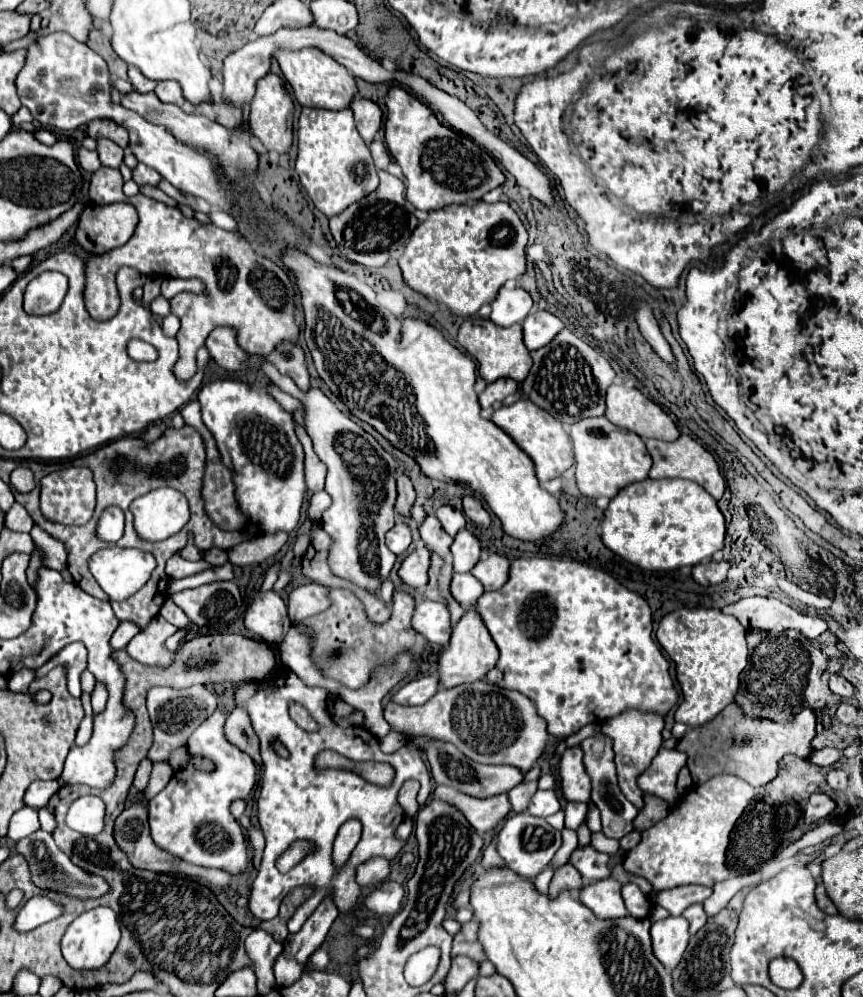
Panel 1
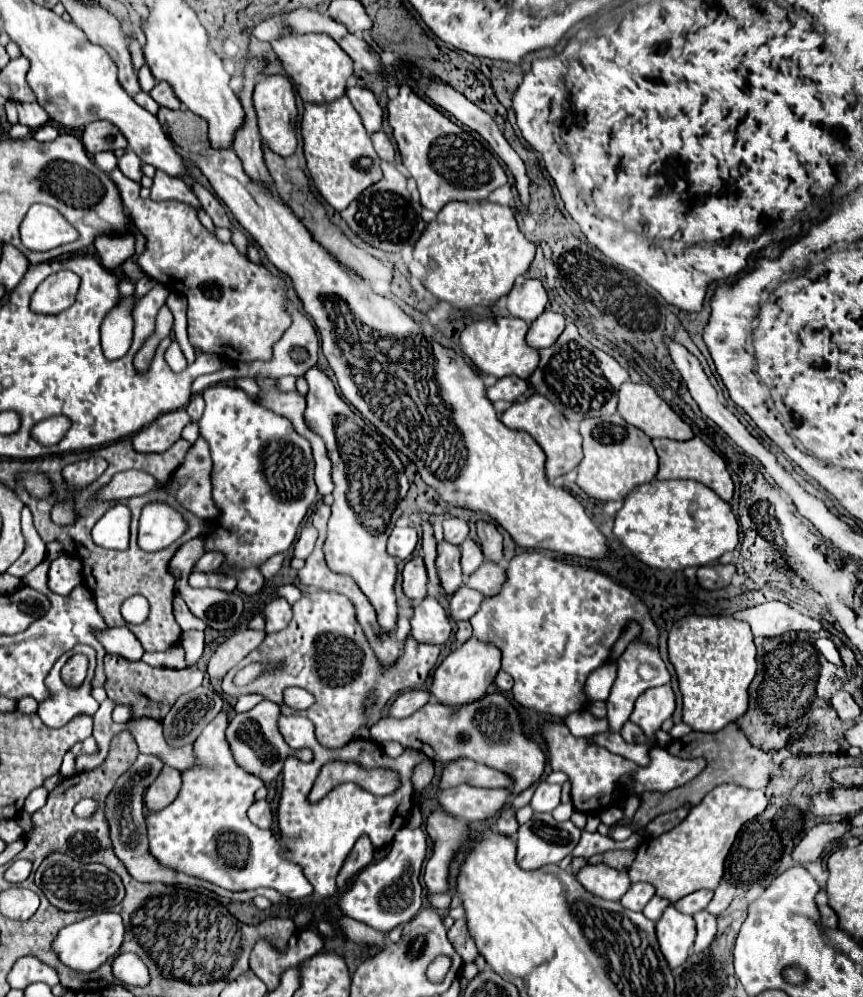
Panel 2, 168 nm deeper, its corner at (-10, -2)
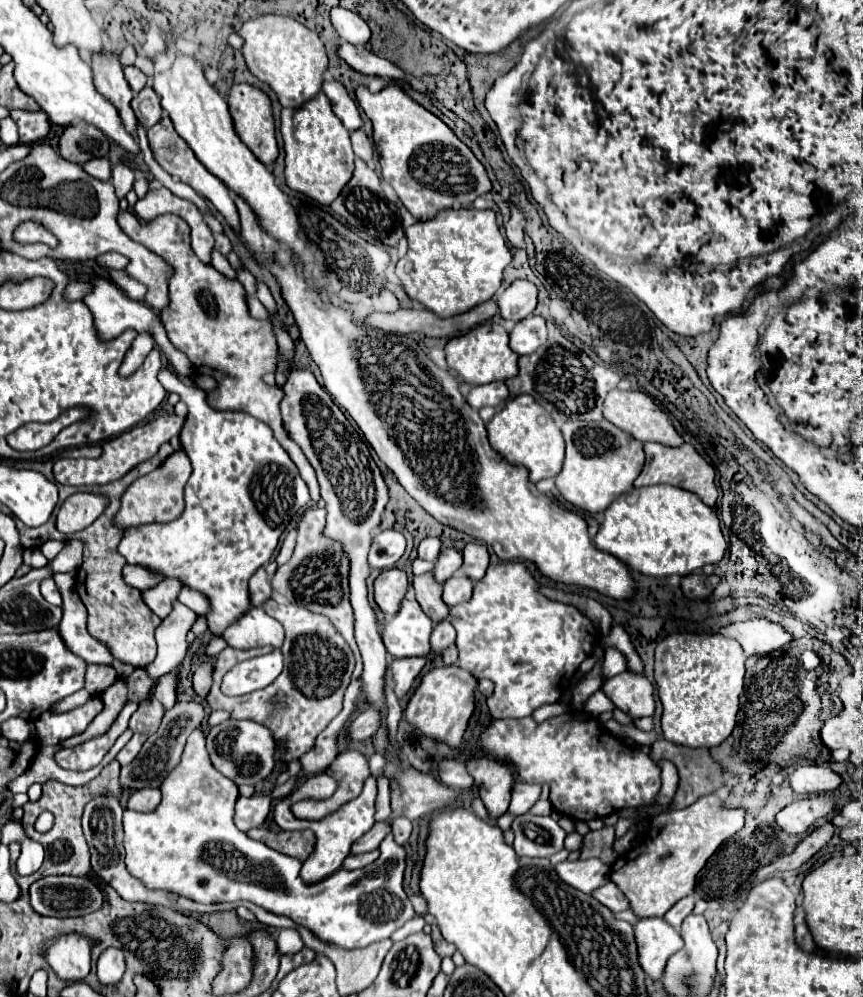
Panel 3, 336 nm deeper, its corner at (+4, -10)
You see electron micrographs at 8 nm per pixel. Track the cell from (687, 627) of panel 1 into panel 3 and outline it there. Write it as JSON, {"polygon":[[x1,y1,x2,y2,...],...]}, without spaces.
{"polygon":[[673,633,659,641,655,649,655,683,657,693,663,703,663,737,667,741,687,745,687,747,715,747,729,737,735,727,737,711,739,711,739,695,743,693,743,677,745,677,745,651,735,639,723,637,719,633,713,635,697,635,697,633]]}

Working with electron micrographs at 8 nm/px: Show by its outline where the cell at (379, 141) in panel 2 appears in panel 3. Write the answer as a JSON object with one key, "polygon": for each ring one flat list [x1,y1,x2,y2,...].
{"polygon":[[357,129,357,131,351,133,351,143,353,143,353,151,355,151,355,155,359,159,371,161,371,157,373,157,373,145,371,145,371,141,365,135,363,129]]}

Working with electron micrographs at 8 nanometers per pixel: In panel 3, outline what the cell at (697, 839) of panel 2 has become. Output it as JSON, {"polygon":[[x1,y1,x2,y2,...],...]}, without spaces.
{"polygon":[[717,795,699,797,693,805,679,811,659,813,651,819,645,839,611,865,611,881,625,893,637,917,663,917,675,901,695,893,697,875,707,859,743,825,745,809,723,807]]}

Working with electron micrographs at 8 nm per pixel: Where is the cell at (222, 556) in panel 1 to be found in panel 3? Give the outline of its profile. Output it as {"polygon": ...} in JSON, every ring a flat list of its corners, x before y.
{"polygon":[[163,579,157,587,143,591,143,601,149,605,151,611,155,611,157,617,165,619,171,611,173,599,177,599,183,583,179,579]]}

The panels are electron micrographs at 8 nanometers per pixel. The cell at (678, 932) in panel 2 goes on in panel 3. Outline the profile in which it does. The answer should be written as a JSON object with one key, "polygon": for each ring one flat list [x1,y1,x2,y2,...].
{"polygon":[[647,917,635,925,635,941,639,961,651,979,661,979,669,957,683,947,677,929,665,923,663,917]]}

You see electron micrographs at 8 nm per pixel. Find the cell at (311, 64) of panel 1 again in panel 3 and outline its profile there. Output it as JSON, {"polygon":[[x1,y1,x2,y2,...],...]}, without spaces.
{"polygon":[[263,15,243,23,237,33,245,39,241,51,249,71,275,91,283,107,299,107,321,91,327,53,315,31,285,15]]}

